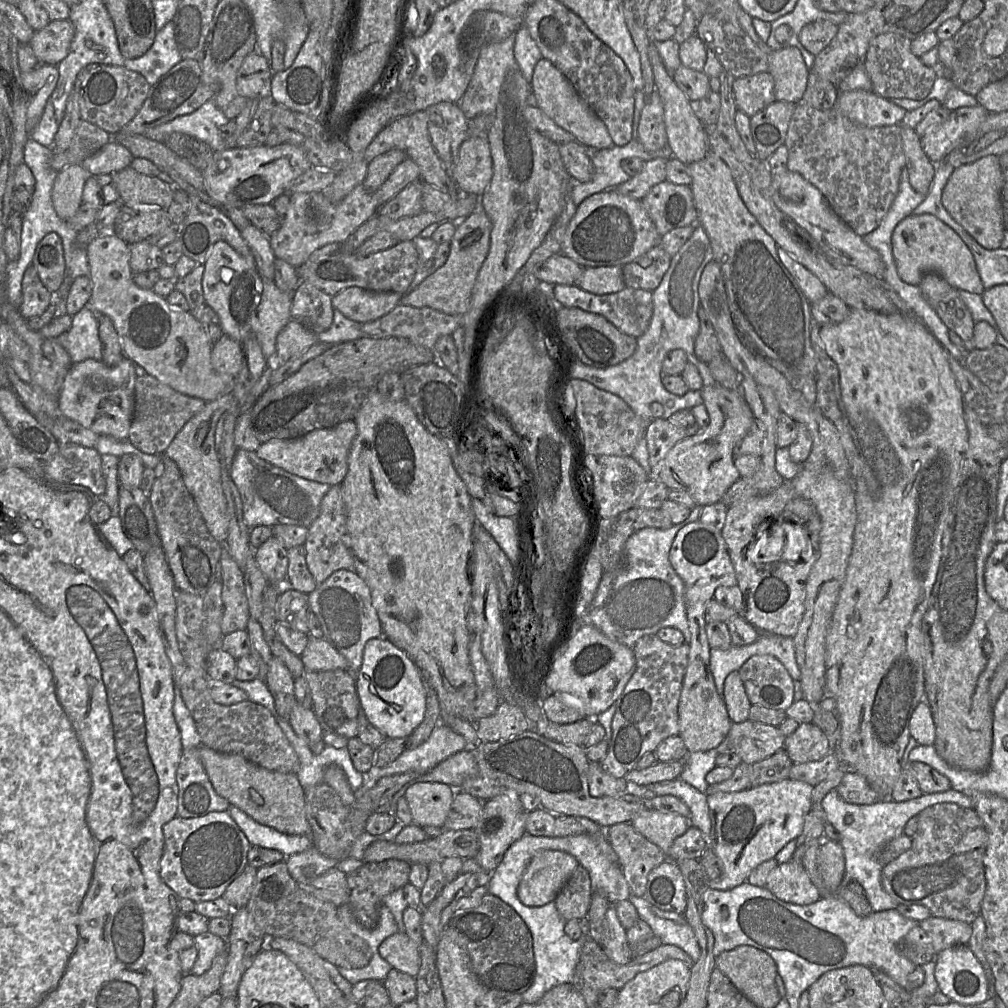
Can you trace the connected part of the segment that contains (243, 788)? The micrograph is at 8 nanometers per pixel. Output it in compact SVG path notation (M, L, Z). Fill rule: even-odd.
M200 745L199 755L214 790L232 806L240 808L262 825L272 827L284 834L305 835L312 839L312 829L306 817L305 791L297 774L271 771L258 766L241 755L218 752L205 745Z

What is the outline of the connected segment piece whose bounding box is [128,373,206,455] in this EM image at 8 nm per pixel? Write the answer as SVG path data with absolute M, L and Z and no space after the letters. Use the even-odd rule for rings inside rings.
M148 373L138 376L128 440L144 453L163 455L176 434L189 419L204 408L205 404L204 400L180 393Z

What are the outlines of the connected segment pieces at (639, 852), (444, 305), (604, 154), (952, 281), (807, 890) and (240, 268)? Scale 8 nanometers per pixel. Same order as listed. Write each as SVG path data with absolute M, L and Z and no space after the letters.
M631 823L614 824L604 830L618 856L618 864L631 893L643 897L649 873L667 859L666 855L657 845L636 831Z
M479 207L465 219L456 223L456 231L450 241L449 256L443 266L424 279L415 289L403 294L400 303L412 307L429 307L449 315L463 315L470 305L472 289L478 272L486 259L490 247L491 221L486 213Z
M638 137L631 139L628 144L625 146L619 147L613 145L610 148L602 149L598 151L590 151L590 158L594 166L594 174L592 179L589 182L581 183L575 182L571 180L570 187L570 196L576 206L578 206L583 200L590 197L593 194L600 193L606 191L608 189L615 189L620 184L628 181L631 177L628 176L621 168L621 162L625 159L637 157L642 160L649 161L656 157L664 157L665 159L669 159L672 157L671 152L668 146L668 138L667 138L667 146L657 152L647 152L642 144L639 142Z
M933 215L905 217L893 230L891 245L897 273L904 282L918 286L925 273L935 272L957 290L984 293L971 252L952 229Z
M794 859L778 864L769 873L765 887L780 900L793 904L809 905L820 899L802 862Z
M222 240L207 252L202 289L205 300L219 316L223 333L241 343L247 338L256 338L269 364L275 358L277 335L292 319L293 293L280 290L274 280L259 273L255 261L247 260Z

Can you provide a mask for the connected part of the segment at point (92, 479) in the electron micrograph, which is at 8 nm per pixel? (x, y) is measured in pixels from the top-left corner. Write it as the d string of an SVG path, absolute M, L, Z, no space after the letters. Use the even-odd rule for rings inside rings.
M60 444L56 455L45 462L44 473L54 484L74 484L88 488L96 497L105 493L101 454L96 448Z

